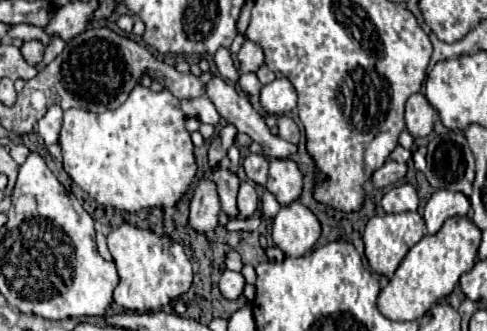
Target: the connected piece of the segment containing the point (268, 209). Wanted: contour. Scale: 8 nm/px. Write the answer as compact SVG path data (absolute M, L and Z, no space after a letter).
M264 189L264 195L262 195L262 211L268 217L268 221L274 219L274 215L278 213L278 209L280 209L280 203L276 201L276 197L268 189Z

